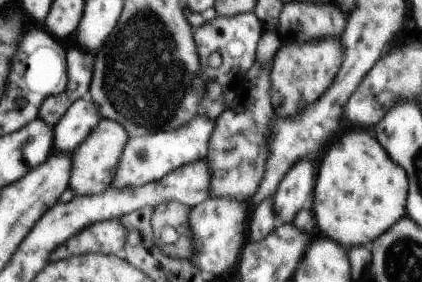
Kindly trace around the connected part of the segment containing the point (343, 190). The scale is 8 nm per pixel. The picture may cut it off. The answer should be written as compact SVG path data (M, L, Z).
M348 132L322 158L312 202L316 226L346 248L369 246L406 214L406 192L406 172L388 158L384 148L368 132Z

